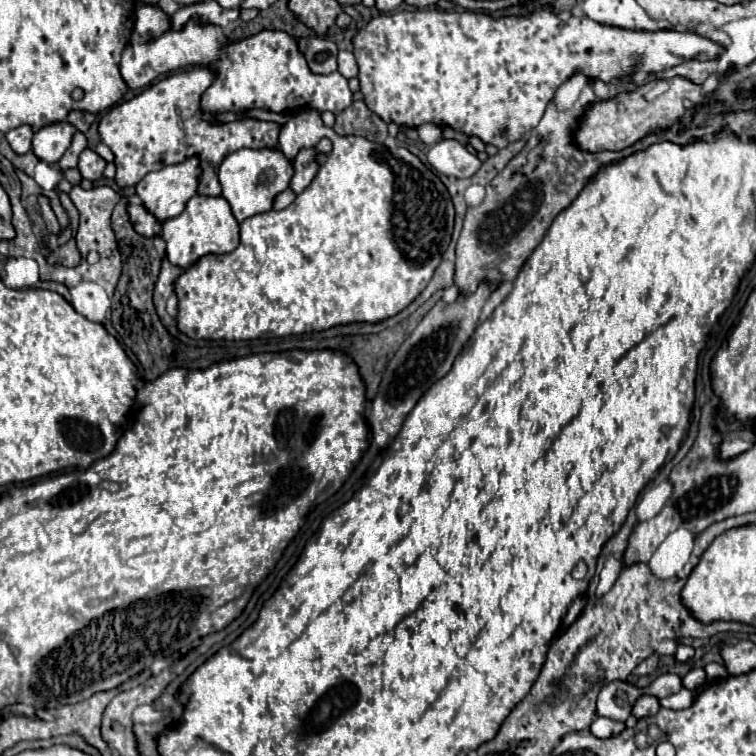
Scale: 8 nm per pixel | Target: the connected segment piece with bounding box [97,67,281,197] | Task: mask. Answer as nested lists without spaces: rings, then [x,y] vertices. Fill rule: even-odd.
[[[195,67],[189,71],[173,73],[157,83],[153,83],[143,93],[135,95],[129,101],[115,105],[103,119],[99,121],[99,135],[101,141],[113,151],[117,175],[115,183],[119,187],[133,187],[137,185],[147,173],[159,171],[161,167],[181,163],[193,155],[201,157],[201,183],[199,195],[221,195],[221,185],[217,181],[219,163],[233,151],[241,147],[263,149],[263,147],[277,147],[279,139],[279,125],[245,119],[233,121],[225,125],[209,125],[201,119],[199,101],[205,89],[213,83],[213,73],[205,67]]]

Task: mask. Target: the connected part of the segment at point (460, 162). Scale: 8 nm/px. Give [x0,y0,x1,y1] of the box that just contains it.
[427,139,481,177]

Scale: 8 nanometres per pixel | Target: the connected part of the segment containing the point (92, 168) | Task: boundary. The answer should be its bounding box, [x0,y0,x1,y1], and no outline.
[79,149,105,181]

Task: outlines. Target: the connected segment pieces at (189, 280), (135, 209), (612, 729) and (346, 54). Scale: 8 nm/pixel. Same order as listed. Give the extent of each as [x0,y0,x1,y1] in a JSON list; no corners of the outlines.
[[173,135,455,341],[128,194,163,237],[591,717,625,739],[339,51,357,79]]

